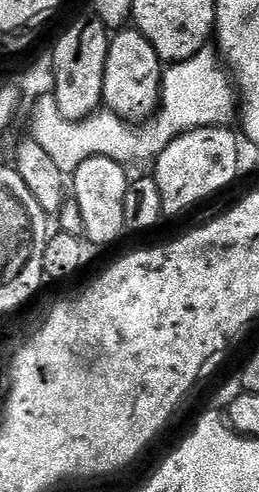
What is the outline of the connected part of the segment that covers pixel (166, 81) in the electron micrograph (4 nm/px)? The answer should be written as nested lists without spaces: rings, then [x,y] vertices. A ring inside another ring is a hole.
[[[206,46],[203,50],[199,50],[199,54],[178,64],[170,64],[164,69],[161,78],[161,103],[157,111],[144,122],[136,124],[122,120],[108,110],[98,110],[92,116],[82,120],[72,120],[62,114],[59,110],[59,102],[52,95],[34,99],[31,106],[33,106],[31,138],[39,142],[39,146],[43,146],[44,152],[55,161],[55,166],[59,166],[61,172],[71,174],[79,170],[79,166],[87,162],[87,158],[96,156],[106,156],[126,166],[137,164],[140,160],[153,162],[159,154],[163,154],[163,150],[167,150],[167,146],[171,146],[171,142],[175,142],[175,138],[179,138],[185,132],[196,128],[220,128],[232,125],[239,116],[239,92],[235,87],[230,69],[223,63],[218,49]]]

